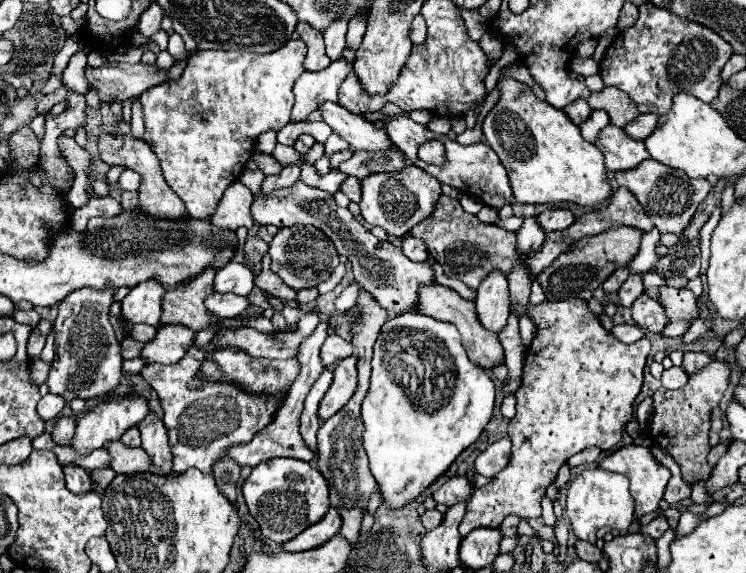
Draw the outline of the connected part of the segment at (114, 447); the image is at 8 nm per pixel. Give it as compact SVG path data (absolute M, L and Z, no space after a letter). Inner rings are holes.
M114 440L114 444L106 444L106 450L110 454L110 468L116 474L136 474L146 472L152 466L150 456L142 448L130 448L122 444L120 440Z

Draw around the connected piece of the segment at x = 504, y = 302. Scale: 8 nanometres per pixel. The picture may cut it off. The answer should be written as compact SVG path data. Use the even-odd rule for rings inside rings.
M494 270L482 284L478 286L476 298L476 312L486 330L500 332L510 316L510 294L508 294L508 280L506 274Z

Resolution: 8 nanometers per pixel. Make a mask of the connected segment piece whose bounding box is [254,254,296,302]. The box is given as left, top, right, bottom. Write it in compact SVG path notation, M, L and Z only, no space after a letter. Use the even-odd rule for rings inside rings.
M268 254L262 258L262 272L256 276L254 286L260 288L260 290L266 290L266 292L270 292L272 296L282 298L282 300L286 300L286 302L296 302L296 292L294 292L290 286L286 286L286 284L270 270L270 256L268 256Z

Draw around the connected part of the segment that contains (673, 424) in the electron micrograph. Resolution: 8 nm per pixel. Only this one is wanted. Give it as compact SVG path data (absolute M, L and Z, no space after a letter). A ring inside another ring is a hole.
M712 360L706 368L702 368L698 374L690 376L688 384L678 390L666 390L660 388L654 398L654 420L650 424L650 434L658 442L660 448L664 448L680 466L682 478L686 484L696 484L700 480L706 480L712 472L708 466L708 432L710 432L710 412L714 406L720 404L724 390L728 386L730 378L730 366L722 360Z

